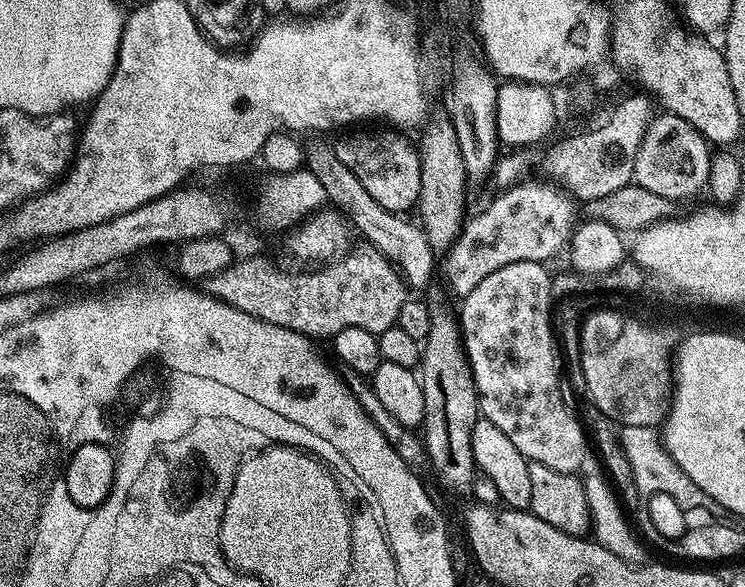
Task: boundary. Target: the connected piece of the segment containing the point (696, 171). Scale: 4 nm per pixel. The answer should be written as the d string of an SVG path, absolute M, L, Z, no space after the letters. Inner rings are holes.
M660 114L648 125L638 158L634 162L634 180L662 198L680 202L695 194L708 183L713 153L704 135L690 122L677 120L671 114ZM709 151L709 152L708 152Z

